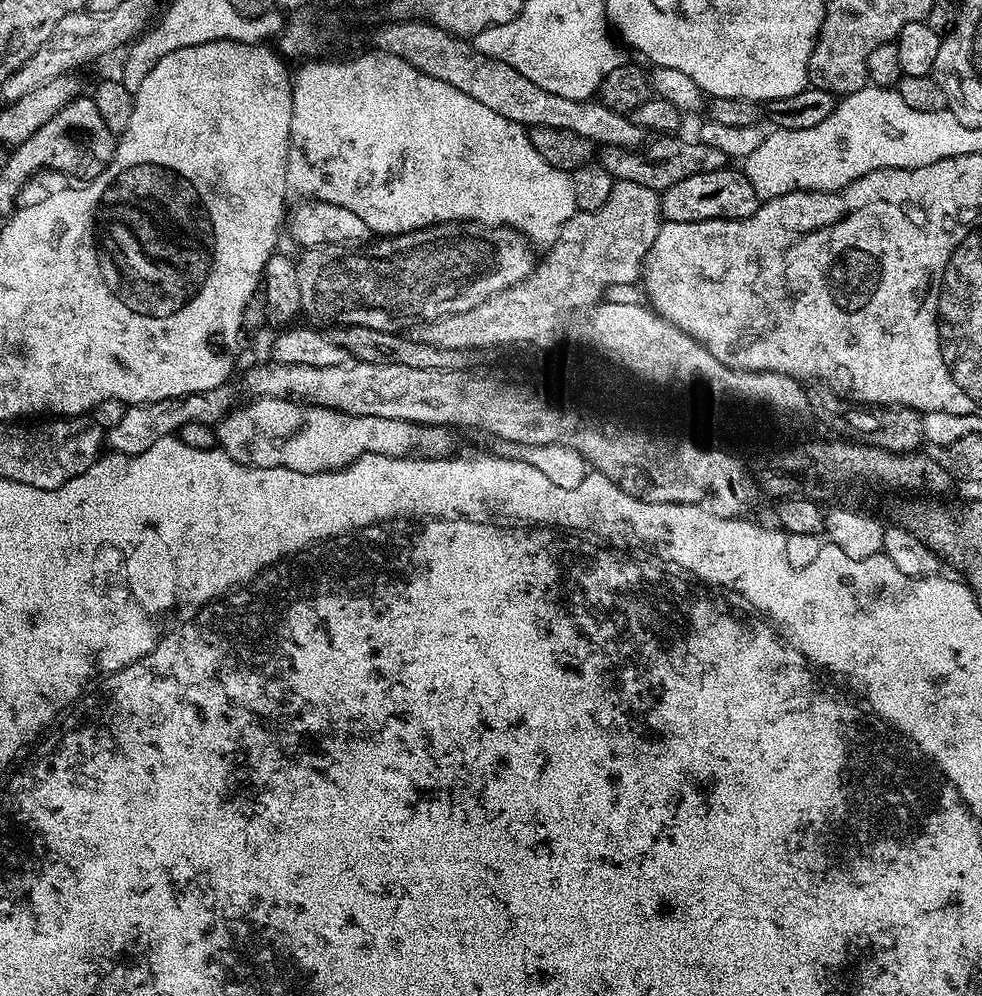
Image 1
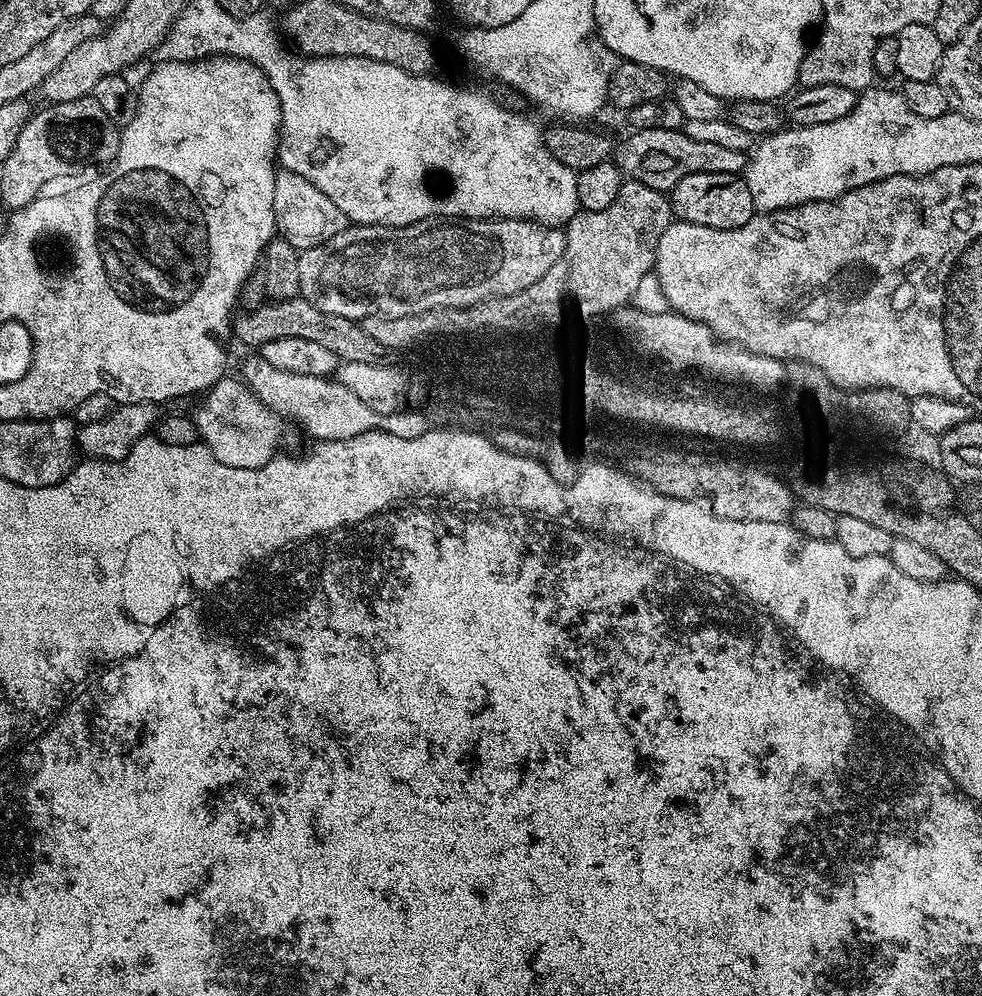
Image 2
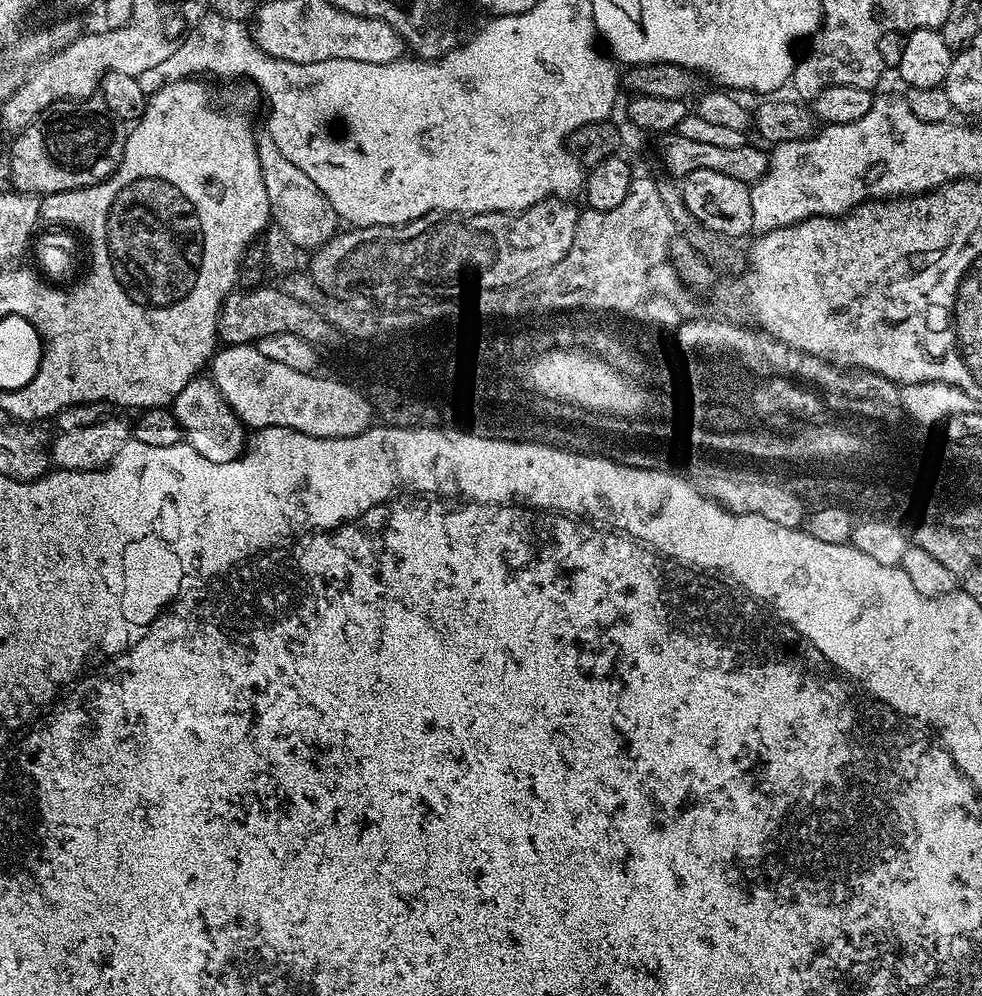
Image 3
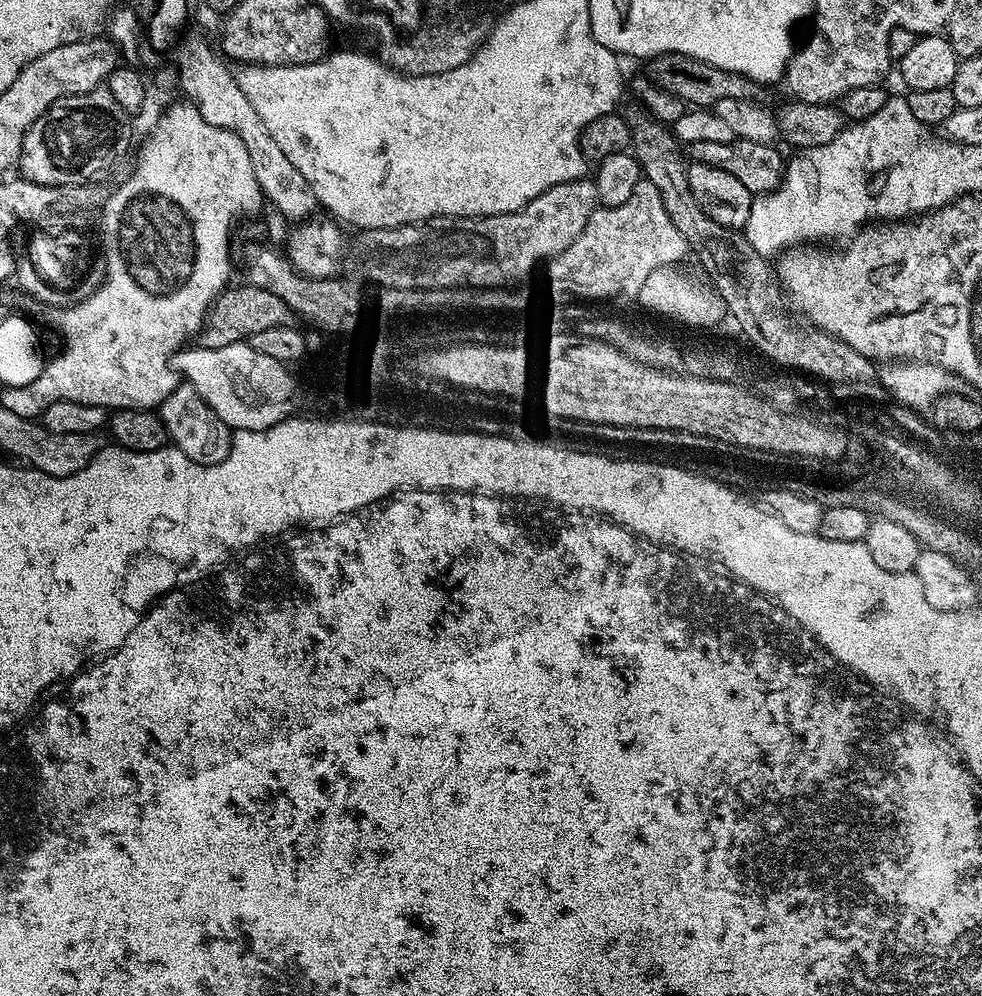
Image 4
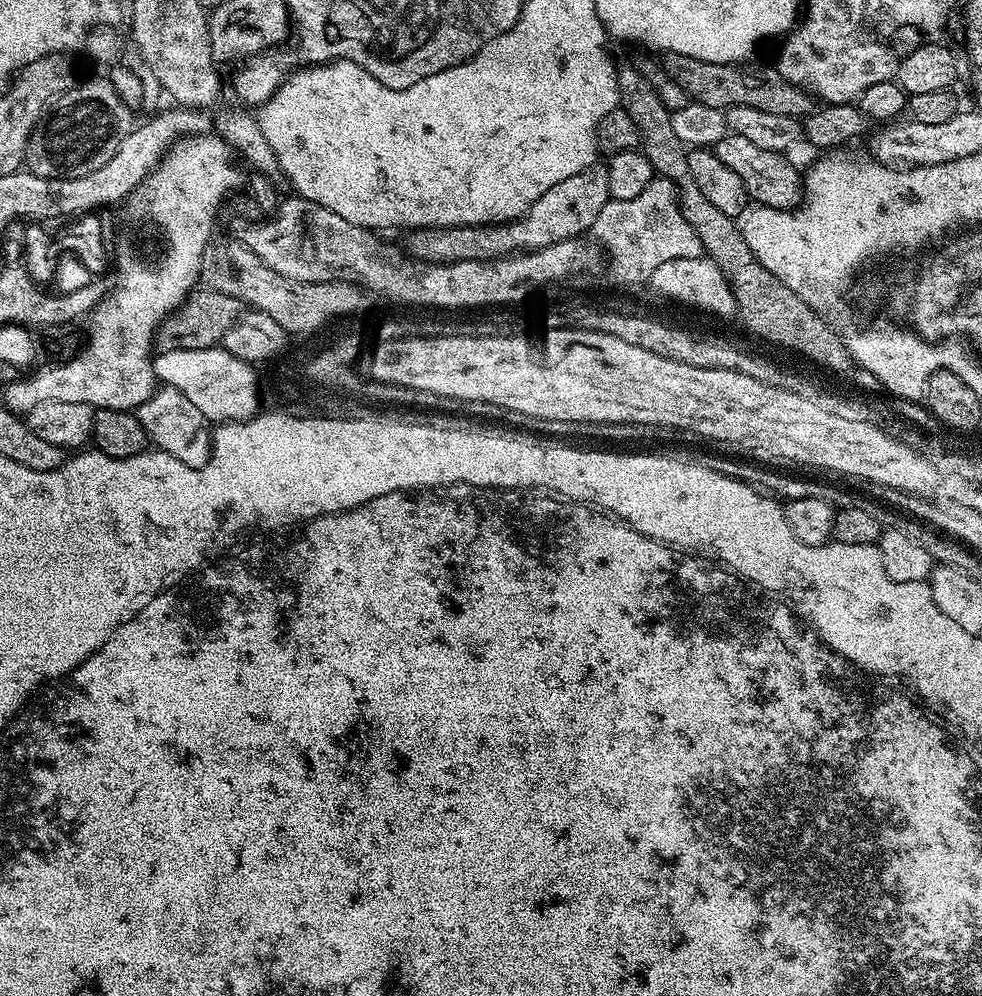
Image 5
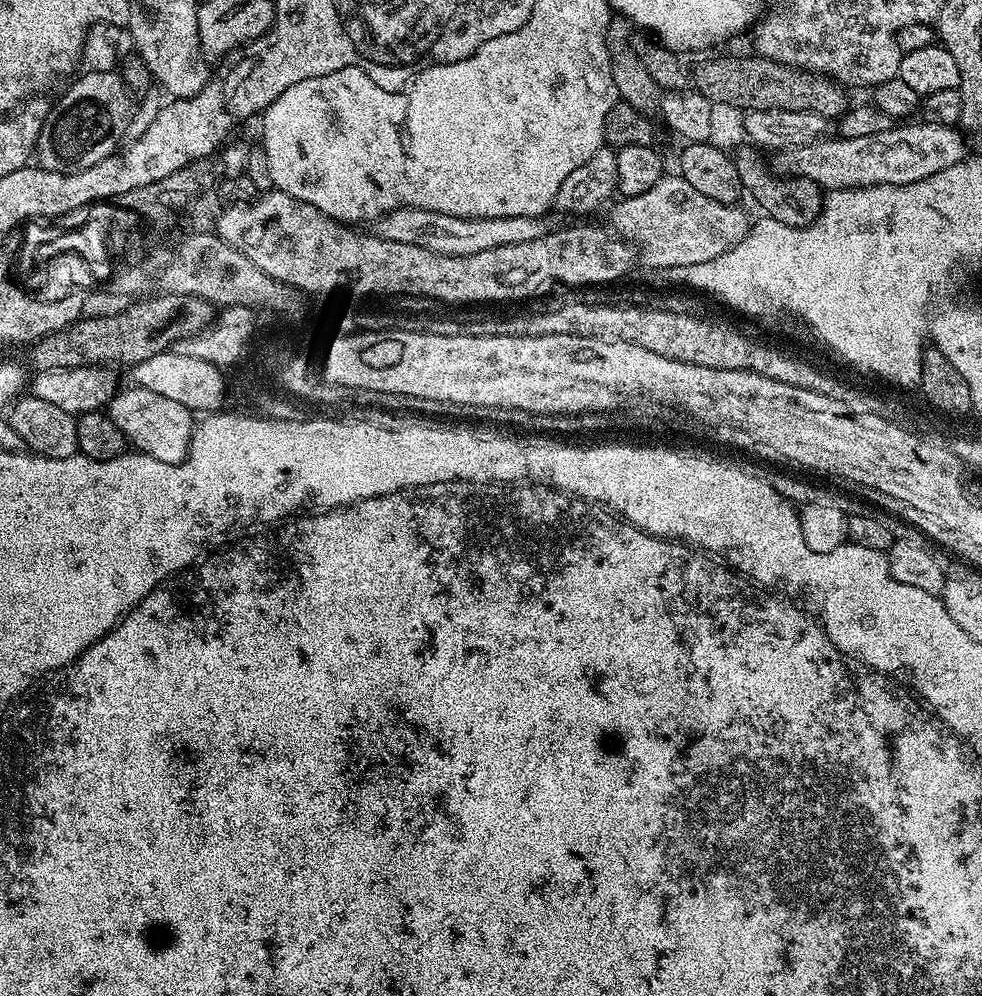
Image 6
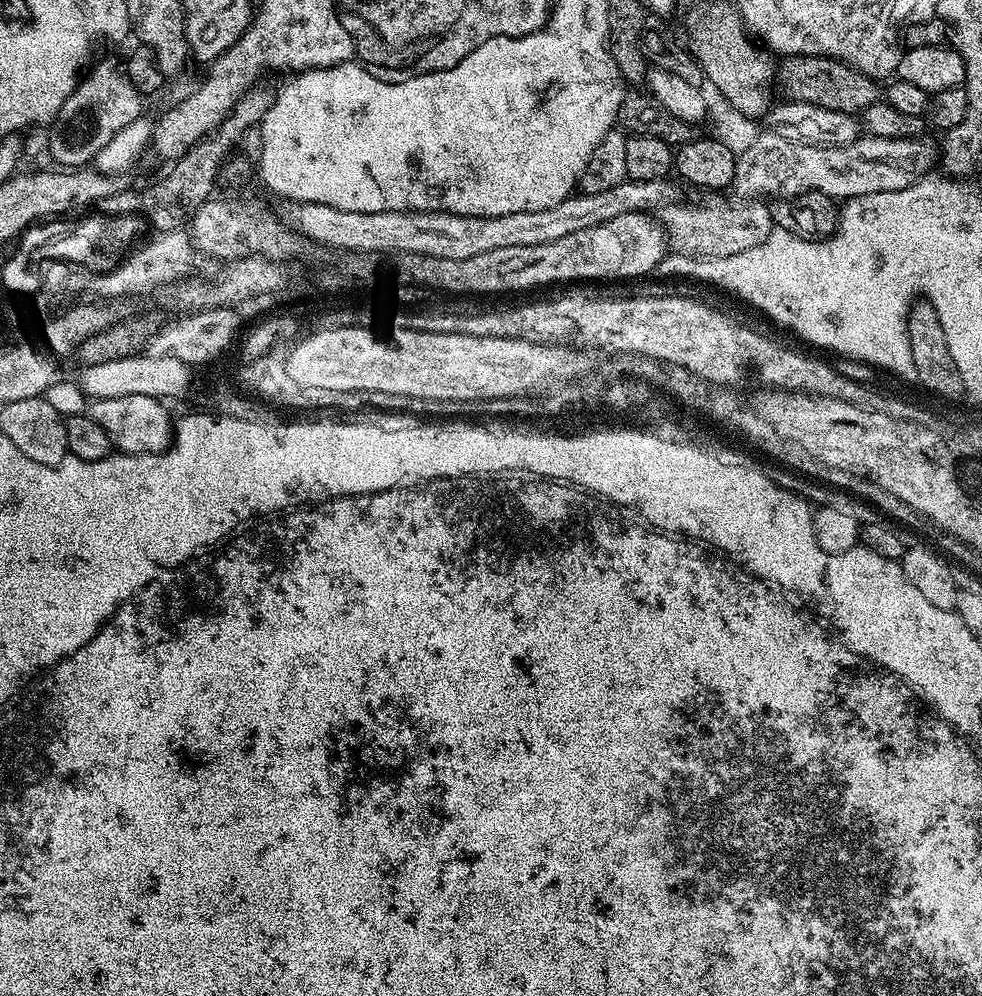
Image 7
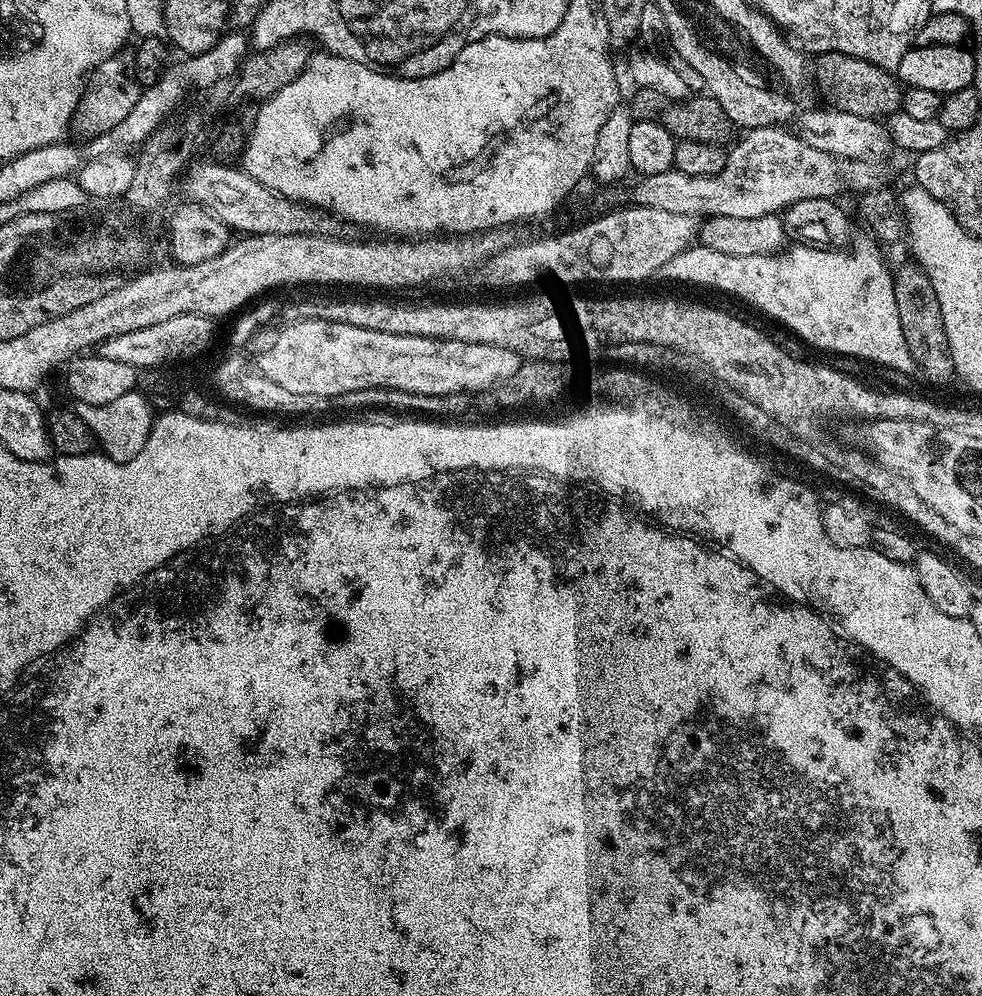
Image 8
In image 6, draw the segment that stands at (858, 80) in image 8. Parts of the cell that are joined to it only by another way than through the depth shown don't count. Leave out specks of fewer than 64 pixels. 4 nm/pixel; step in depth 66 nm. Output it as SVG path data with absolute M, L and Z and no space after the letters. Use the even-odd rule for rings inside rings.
M755 54L741 60L708 60L690 72L695 91L700 92L713 105L729 104L739 110L806 110L810 114L839 118L849 111L845 85L837 84L821 72L807 72L791 68Z

